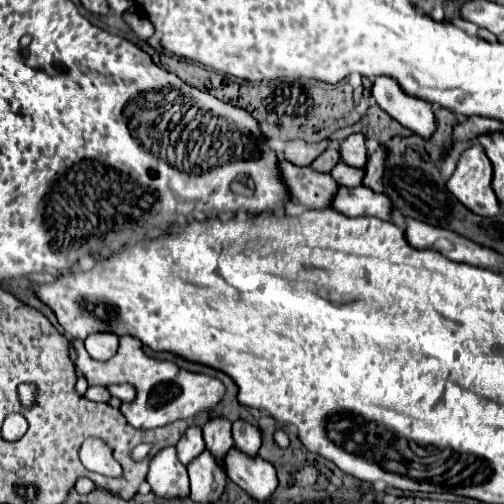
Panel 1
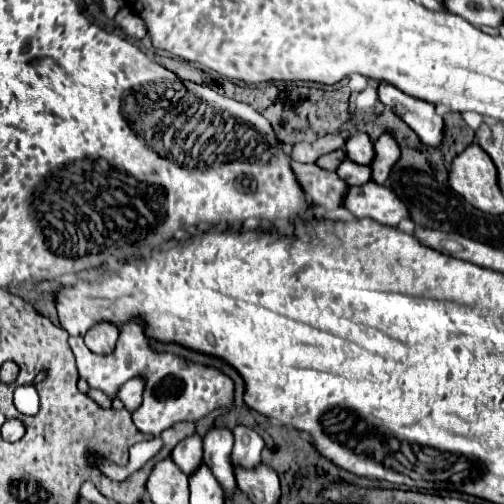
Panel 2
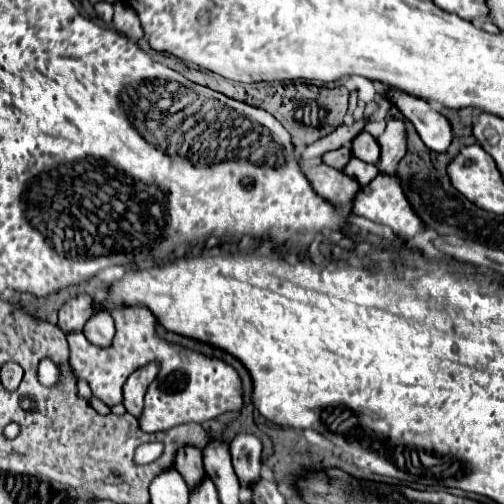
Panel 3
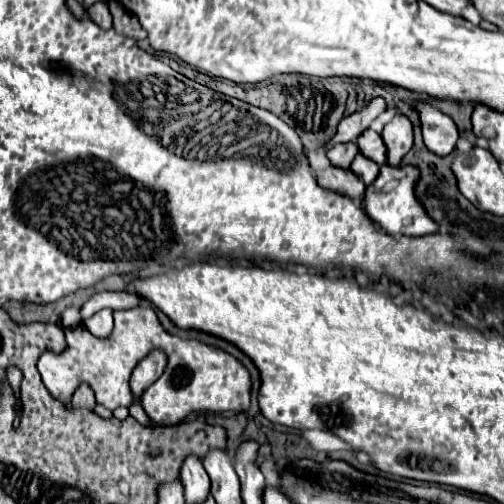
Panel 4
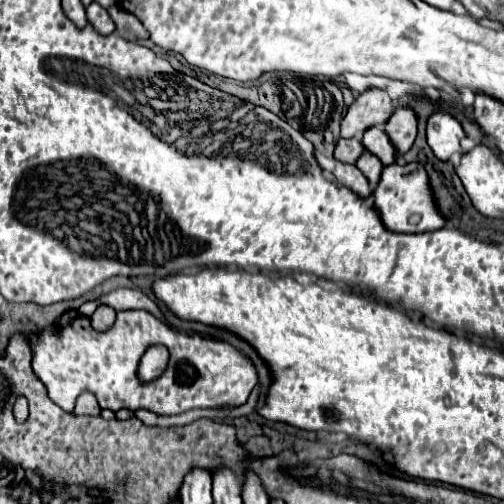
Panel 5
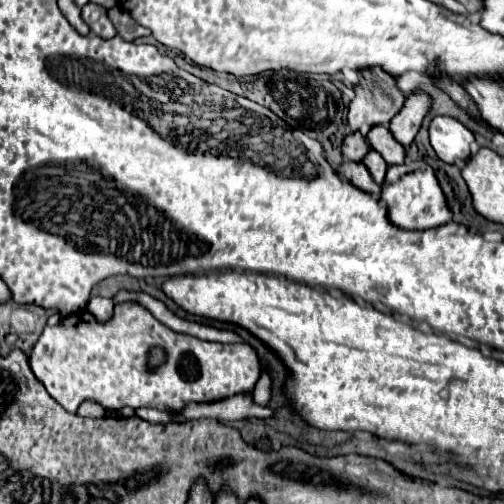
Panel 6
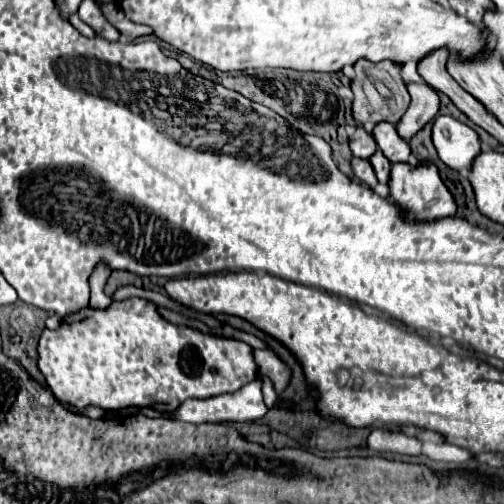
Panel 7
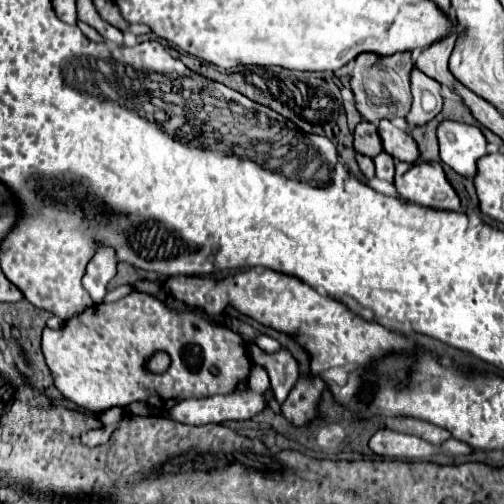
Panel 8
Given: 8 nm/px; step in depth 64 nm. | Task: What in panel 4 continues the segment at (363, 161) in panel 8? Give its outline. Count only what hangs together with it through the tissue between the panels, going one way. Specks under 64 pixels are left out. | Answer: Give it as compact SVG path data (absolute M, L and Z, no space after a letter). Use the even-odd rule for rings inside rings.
M330 166L326 170L320 170L316 172L316 182L330 190L330 192L336 192L336 194L342 194L342 196L348 196L352 198L354 202L362 200L364 196L364 182L350 170L344 170L344 168L336 168L336 166Z

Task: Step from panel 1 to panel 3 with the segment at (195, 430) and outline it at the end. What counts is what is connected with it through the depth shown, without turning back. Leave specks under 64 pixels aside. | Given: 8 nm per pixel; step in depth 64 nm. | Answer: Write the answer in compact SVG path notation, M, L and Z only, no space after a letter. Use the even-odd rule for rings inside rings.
M184 446L176 452L174 468L184 476L186 484L194 488L204 478L204 466L202 466L202 452L196 446Z

